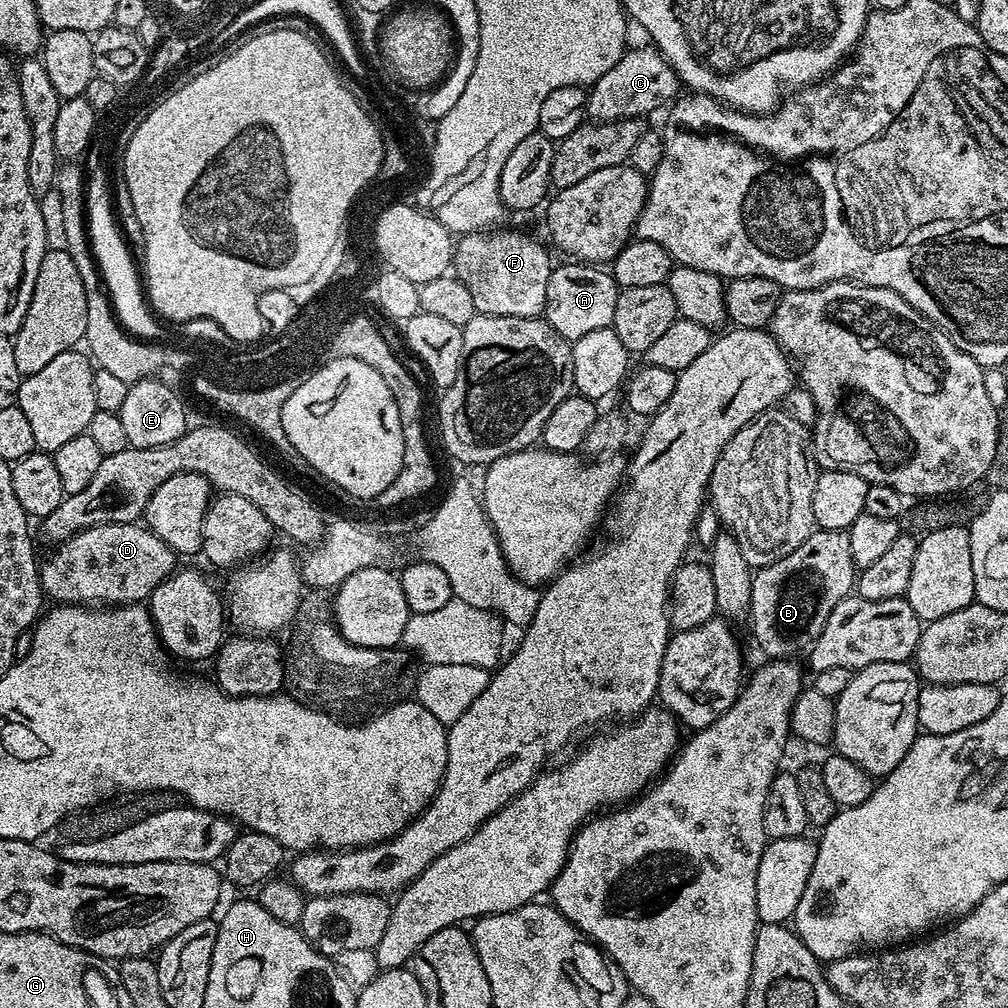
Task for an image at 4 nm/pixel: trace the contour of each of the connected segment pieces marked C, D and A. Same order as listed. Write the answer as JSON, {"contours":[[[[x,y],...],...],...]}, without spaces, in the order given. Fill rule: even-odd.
{"contours":[[[[655,46],[647,47],[629,47],[624,57],[610,66],[610,70],[606,70],[606,74],[599,76],[595,84],[591,85],[587,115],[593,121],[644,118],[647,117],[647,112],[654,111],[663,100],[672,102],[677,99],[682,85],[676,77],[676,71],[665,62],[664,56]]],[[[140,522],[84,528],[49,552],[48,561],[39,565],[40,589],[49,601],[60,604],[119,606],[144,602],[178,568],[176,553]]],[[[564,262],[561,266],[553,267],[550,274],[550,282],[546,282],[546,306],[542,316],[548,321],[562,338],[569,342],[574,342],[586,334],[591,334],[594,330],[611,328],[614,322],[614,306],[618,306],[618,294],[620,289],[616,286],[616,279],[612,276],[611,271],[594,264],[585,264],[583,262]]]]}

